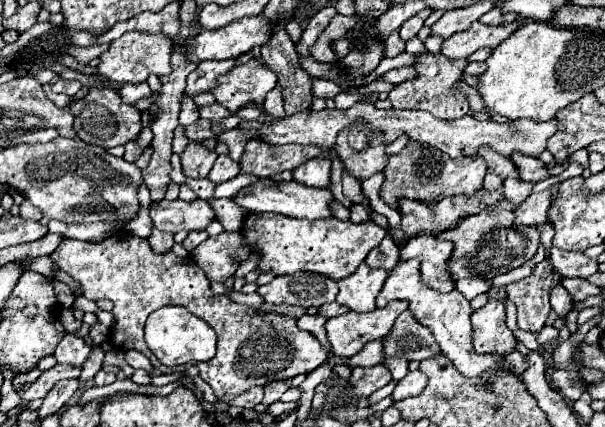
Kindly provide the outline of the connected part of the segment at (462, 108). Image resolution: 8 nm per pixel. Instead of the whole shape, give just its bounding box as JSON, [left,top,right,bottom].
[390,55,470,119]

